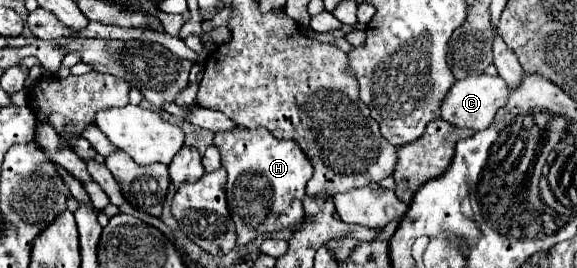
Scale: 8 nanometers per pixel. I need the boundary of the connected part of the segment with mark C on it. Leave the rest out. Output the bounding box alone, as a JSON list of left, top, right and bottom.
[441,73,509,131]

